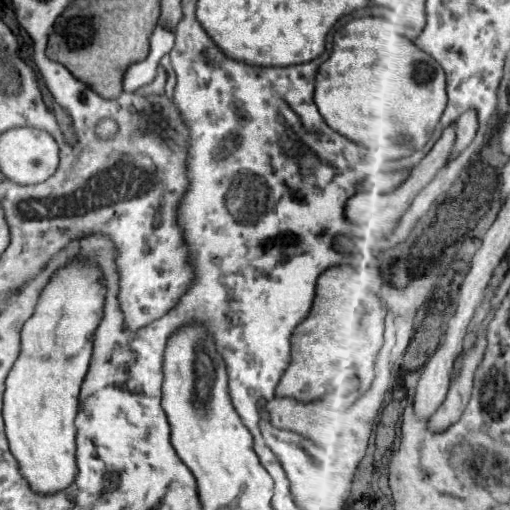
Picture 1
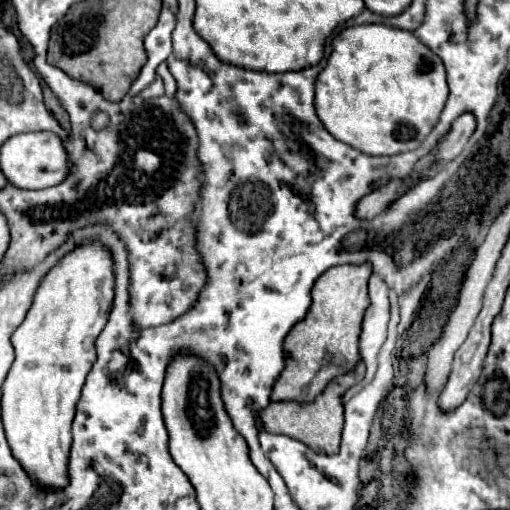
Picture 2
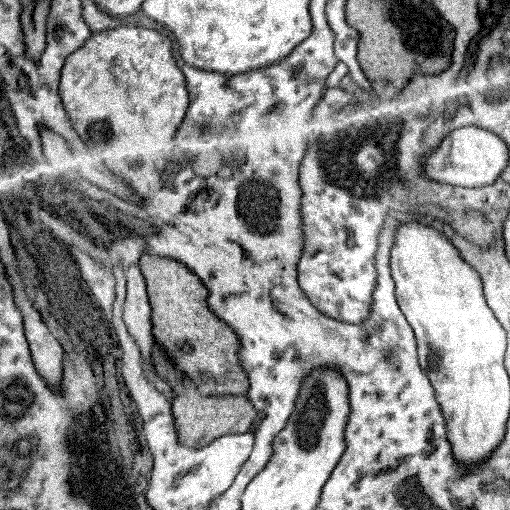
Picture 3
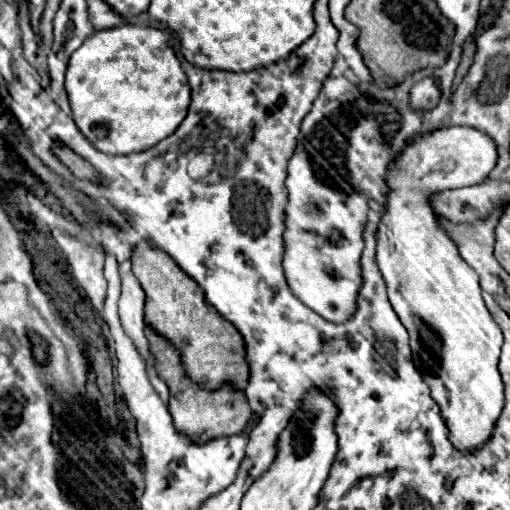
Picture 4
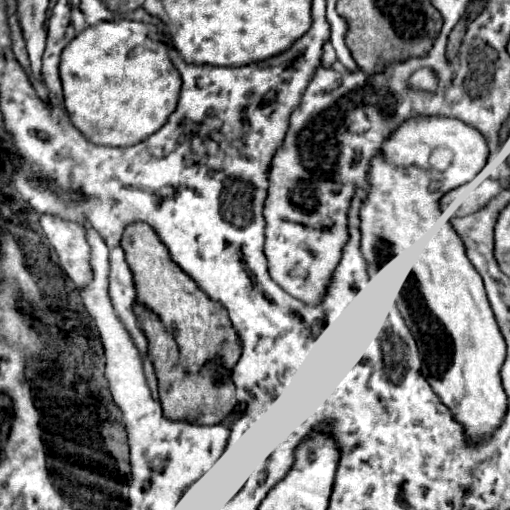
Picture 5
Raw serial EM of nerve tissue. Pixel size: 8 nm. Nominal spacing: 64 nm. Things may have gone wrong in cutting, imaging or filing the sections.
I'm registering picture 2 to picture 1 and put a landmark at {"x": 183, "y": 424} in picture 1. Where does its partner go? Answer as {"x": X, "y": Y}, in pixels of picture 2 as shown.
{"x": 181, "y": 431}

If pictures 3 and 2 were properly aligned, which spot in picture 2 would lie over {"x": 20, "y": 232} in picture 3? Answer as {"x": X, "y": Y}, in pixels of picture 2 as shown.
{"x": 494, "y": 233}

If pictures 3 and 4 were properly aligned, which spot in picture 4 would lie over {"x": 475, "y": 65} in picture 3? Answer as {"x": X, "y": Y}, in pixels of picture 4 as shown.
{"x": 479, "y": 63}

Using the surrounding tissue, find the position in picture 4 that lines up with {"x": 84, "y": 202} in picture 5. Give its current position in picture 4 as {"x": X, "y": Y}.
{"x": 91, "y": 207}

